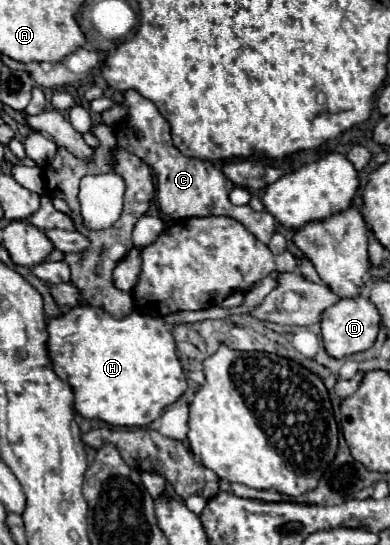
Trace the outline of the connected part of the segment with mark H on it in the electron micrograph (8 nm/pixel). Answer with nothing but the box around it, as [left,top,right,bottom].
[46,304,186,428]

